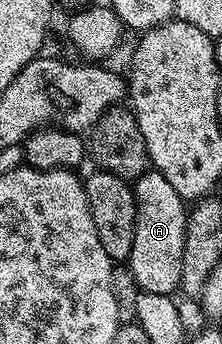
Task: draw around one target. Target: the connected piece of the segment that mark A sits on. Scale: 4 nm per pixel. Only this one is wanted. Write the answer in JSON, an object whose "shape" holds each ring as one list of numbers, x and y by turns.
{"shape":[[148,171,133,183,137,227,133,235,133,251,129,268,139,290,145,293,174,294,181,283,181,267,185,251,188,206,183,197,173,191,165,175]]}

